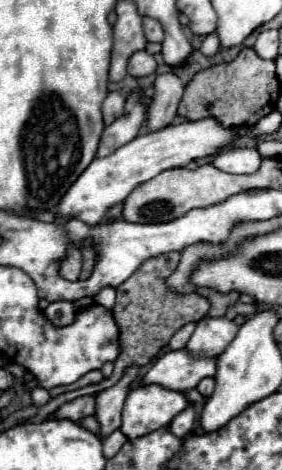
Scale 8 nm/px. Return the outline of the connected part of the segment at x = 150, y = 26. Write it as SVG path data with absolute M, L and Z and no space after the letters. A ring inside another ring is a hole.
M143 17L143 29L145 29L147 41L153 41L153 43L161 43L163 41L163 27L161 27L161 23L157 19Z

